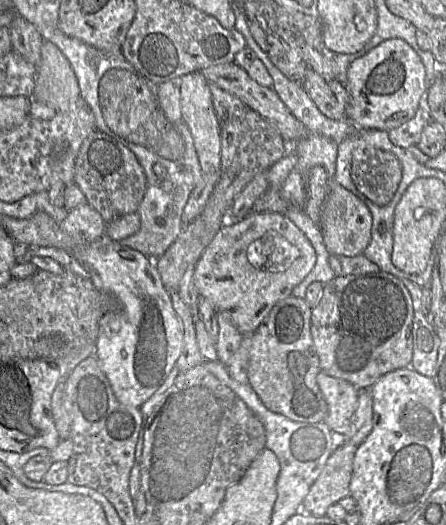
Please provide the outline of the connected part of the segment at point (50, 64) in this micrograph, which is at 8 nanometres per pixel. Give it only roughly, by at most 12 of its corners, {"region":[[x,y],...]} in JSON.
{"region":[[41,45],[32,97],[56,112],[81,98],[60,49]]}

